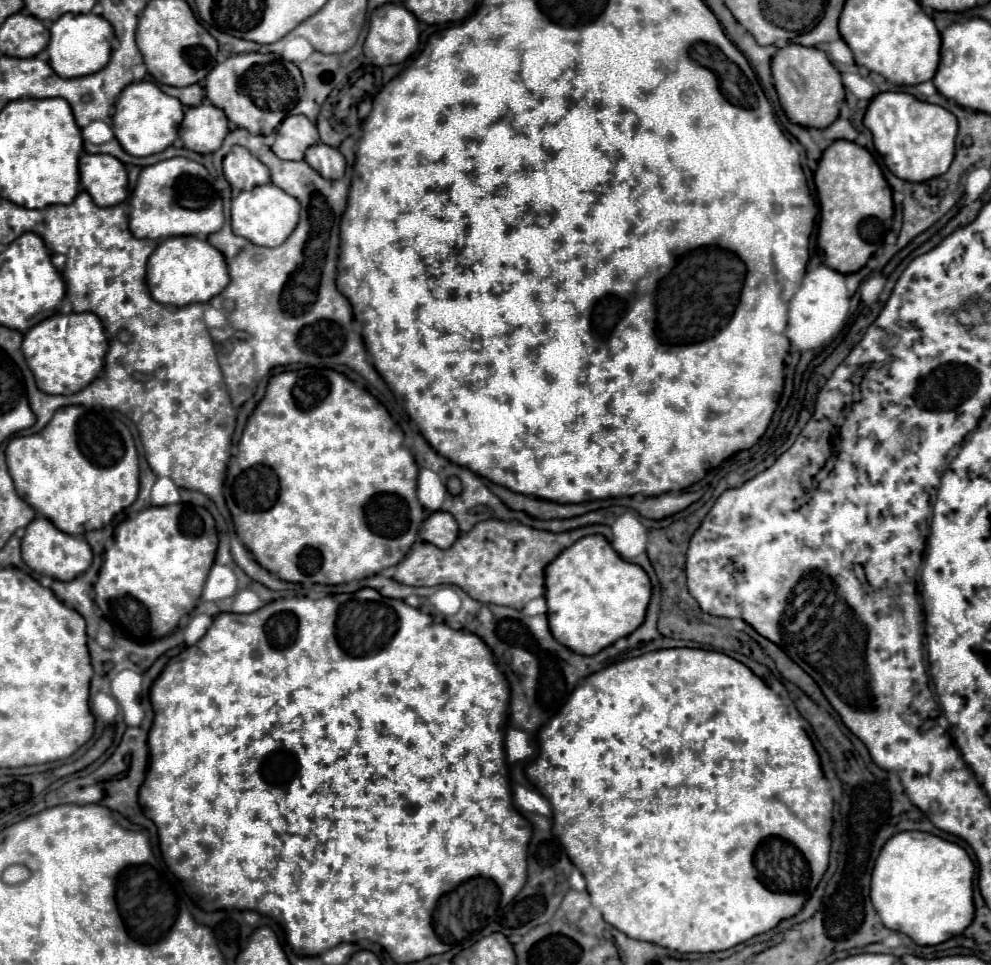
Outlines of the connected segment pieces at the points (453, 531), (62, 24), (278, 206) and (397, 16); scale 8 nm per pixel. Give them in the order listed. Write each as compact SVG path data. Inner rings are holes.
M432 512L420 528L420 538L438 548L450 548L458 538L458 524L448 512Z
M64 14L58 18L50 28L50 44L46 48L50 56L50 66L62 76L62 78L80 78L86 74L94 74L106 66L112 52L112 38L114 28L112 24L96 14Z
M274 184L256 186L250 192L240 192L232 200L232 232L250 240L256 246L280 246L298 224L298 200Z
M382 4L370 16L370 30L364 42L364 56L374 66L400 64L418 48L418 40L420 32L414 14L410 14L410 10L406 10L402 4Z

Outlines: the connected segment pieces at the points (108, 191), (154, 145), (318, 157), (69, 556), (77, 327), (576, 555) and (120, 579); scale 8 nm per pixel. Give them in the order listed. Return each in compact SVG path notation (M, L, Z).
M82 154L80 182L98 206L116 206L128 196L126 168L110 154Z
M132 82L122 90L116 102L116 114L112 122L114 136L120 146L132 156L150 156L166 150L178 138L178 126L184 118L184 106L178 98L164 94L154 82Z
M314 144L306 150L306 158L304 158L318 174L322 174L324 178L342 178L344 176L344 168L346 168L346 158L342 156L342 152L338 148L332 148L328 144Z
M34 518L34 522L30 522L30 526L26 526L26 534L22 538L22 558L34 572L68 582L90 568L92 550L84 538L76 538L66 532L60 532L46 518Z
M70 312L70 314L54 314L46 320L42 320L38 326L30 328L24 334L24 342L22 342L22 352L26 356L26 362L30 366L30 370L34 372L36 384L42 392L46 394L76 394L82 388L86 388L104 368L104 356L108 350L108 338L104 332L104 326L100 322L100 318L96 314L90 312Z
M602 534L584 536L546 566L546 602L550 630L558 642L578 654L598 654L618 638L630 636L646 616L652 598L648 574L622 560Z
M192 504L174 506L150 506L140 510L134 518L125 519L116 526L112 544L104 553L104 564L94 584L96 604L102 608L104 618L126 638L136 642L158 640L178 628L182 616L190 614L202 594L206 574L214 564L214 554L218 548L218 532L214 518L206 508Z

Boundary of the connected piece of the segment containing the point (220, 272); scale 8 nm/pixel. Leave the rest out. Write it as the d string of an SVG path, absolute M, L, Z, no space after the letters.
M174 236L162 240L148 258L146 282L156 302L180 308L188 304L204 304L218 296L228 286L230 276L224 256L214 250L208 240L196 236Z

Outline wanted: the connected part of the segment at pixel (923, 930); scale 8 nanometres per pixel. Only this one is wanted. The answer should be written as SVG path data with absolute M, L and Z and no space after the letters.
M900 832L894 834L886 846L880 850L872 872L870 900L878 910L884 926L910 936L920 946L936 946L962 934L974 920L974 900L972 900L972 876L974 864L964 848L954 842L942 840L928 832Z

